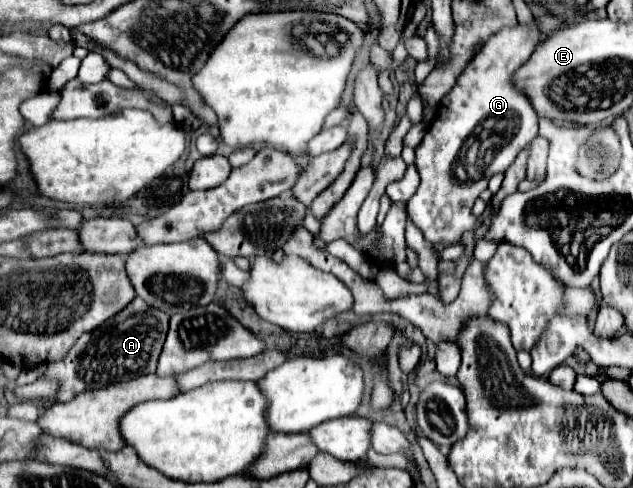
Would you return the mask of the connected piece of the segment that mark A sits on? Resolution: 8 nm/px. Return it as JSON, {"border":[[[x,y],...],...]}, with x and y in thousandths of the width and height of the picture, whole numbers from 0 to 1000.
{"border":[[[215,607],[205,627],[174,652],[171,664],[161,664],[148,680],[130,684],[104,734],[76,746],[76,762],[70,766],[70,775],[98,779],[92,824],[111,824],[130,803],[158,799],[174,787],[218,775],[224,766],[243,766],[256,705],[262,697],[262,680],[265,648],[259,639],[250,639],[246,631],[237,631]]]}

